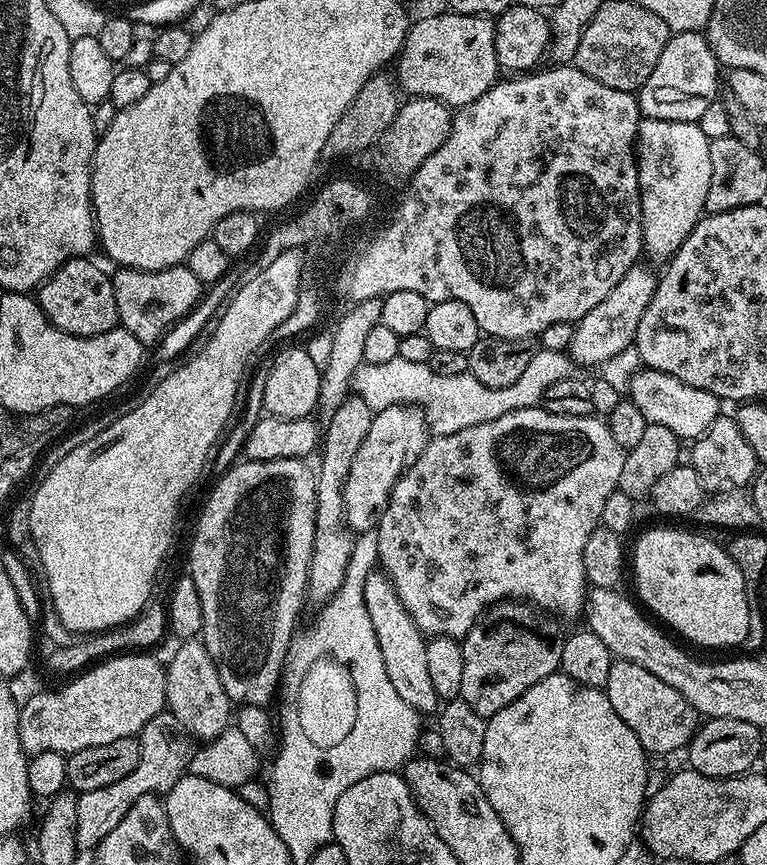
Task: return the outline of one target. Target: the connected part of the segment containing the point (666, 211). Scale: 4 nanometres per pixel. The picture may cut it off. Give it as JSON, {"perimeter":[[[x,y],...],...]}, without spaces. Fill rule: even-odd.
{"perimeter":[[[641,119],[640,128],[636,131],[636,169],[638,170],[638,178],[640,179],[640,216],[644,219],[644,252],[652,255],[654,259],[667,262],[682,246],[682,242],[686,242],[686,238],[690,234],[690,230],[694,230],[696,223],[705,215],[706,209],[706,190],[710,190],[710,146],[708,145],[706,134],[702,134],[699,123],[687,120],[686,122],[678,122],[677,120],[649,120]]]}

